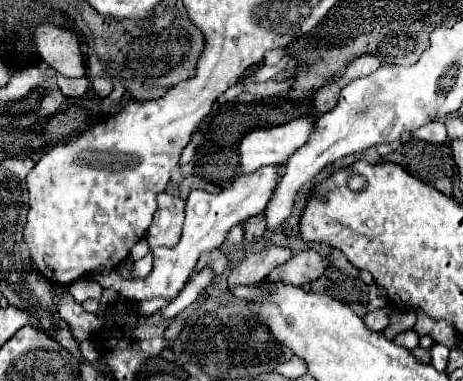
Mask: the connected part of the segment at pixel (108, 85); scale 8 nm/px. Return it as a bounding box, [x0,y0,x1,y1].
[92,77,112,97]

